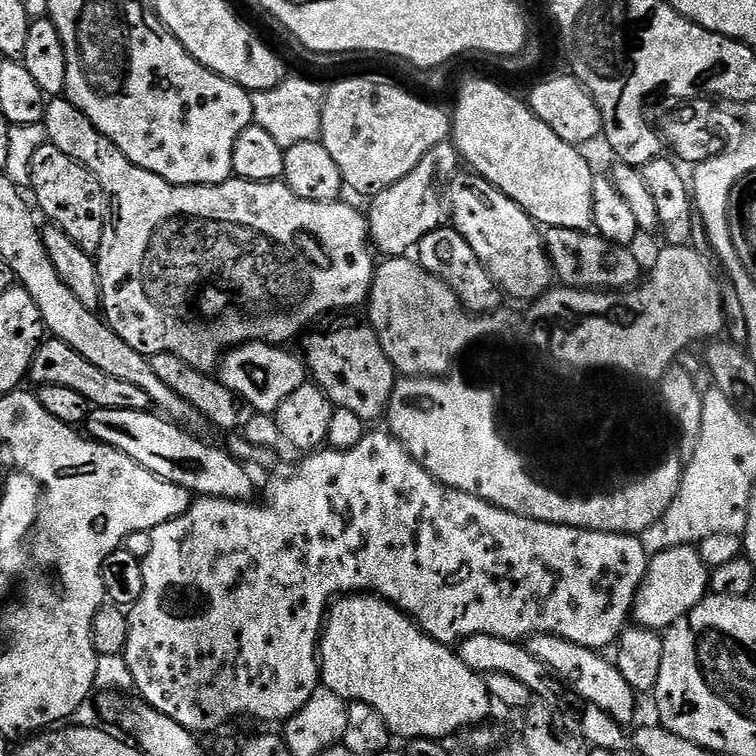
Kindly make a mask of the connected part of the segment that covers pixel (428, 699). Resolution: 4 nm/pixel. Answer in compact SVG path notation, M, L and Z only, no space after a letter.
M348 594L343 598L337 599L329 607L326 613L326 623L323 625L322 635L318 640L318 663L323 687L328 688L334 694L338 694L343 700L349 702L361 700L366 702L366 706L374 706L374 710L378 710L378 714L382 714L382 718L389 730L392 731L393 737L400 738L400 736L404 736L405 741L419 740L421 738L443 741L444 736L452 736L455 732L460 731L463 733L465 730L471 730L483 725L487 721L484 719L491 714L492 708L494 709L494 701L491 694L486 690L486 682L481 673L470 670L470 666L466 666L466 662L462 662L459 655L449 645L440 644L436 640L429 638L428 635L416 627L416 622L411 616L401 612L399 608L395 608L389 600L381 600L375 594Z

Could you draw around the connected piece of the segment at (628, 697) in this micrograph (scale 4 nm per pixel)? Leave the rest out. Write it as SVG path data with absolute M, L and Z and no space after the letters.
M530 636L527 637L526 647L528 653L546 665L553 676L567 682L571 691L580 695L583 703L598 706L619 724L631 725L631 720L636 716L638 694L632 689L630 682L622 678L622 670L618 670L609 657L608 660L604 657L607 655L594 648L578 646L574 642L562 639L561 636Z

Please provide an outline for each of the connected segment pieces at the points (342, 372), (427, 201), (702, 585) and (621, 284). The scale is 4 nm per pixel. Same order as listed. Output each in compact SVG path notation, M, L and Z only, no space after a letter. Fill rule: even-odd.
M336 324L321 332L311 332L303 337L302 351L311 383L327 394L333 406L350 410L365 422L372 422L379 416L381 419L388 407L388 398L397 382L398 373L390 358L386 358L386 350L382 350L382 342L378 342L378 334L371 324Z
M427 152L394 186L386 186L377 196L371 197L368 218L368 234L375 251L384 258L400 258L419 245L426 234L438 230L446 220L446 208L442 203L442 192L436 189L436 152ZM381 252L381 253L380 253Z
M695 547L675 548L655 553L649 559L644 581L632 603L631 619L639 627L666 630L678 618L682 618L694 606L703 602L710 592L710 570L702 562L699 551Z
M549 228L544 236L544 251L548 253L548 261L552 264L552 271L558 277L561 285L585 290L626 290L639 283L642 276L640 262L627 245L610 242L606 238L596 235L595 231L579 232L565 228Z

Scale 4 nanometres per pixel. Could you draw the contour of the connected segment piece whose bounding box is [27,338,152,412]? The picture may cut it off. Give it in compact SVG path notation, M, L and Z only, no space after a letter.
M55 338L45 339L36 348L32 364L28 367L27 379L33 380L33 385L39 386L67 386L70 390L78 390L82 398L88 400L92 408L105 408L106 410L134 410L135 412L146 412L152 408L150 398L138 390L138 386L130 386L130 382L121 382L91 362L86 362L78 350L70 350L66 342Z

